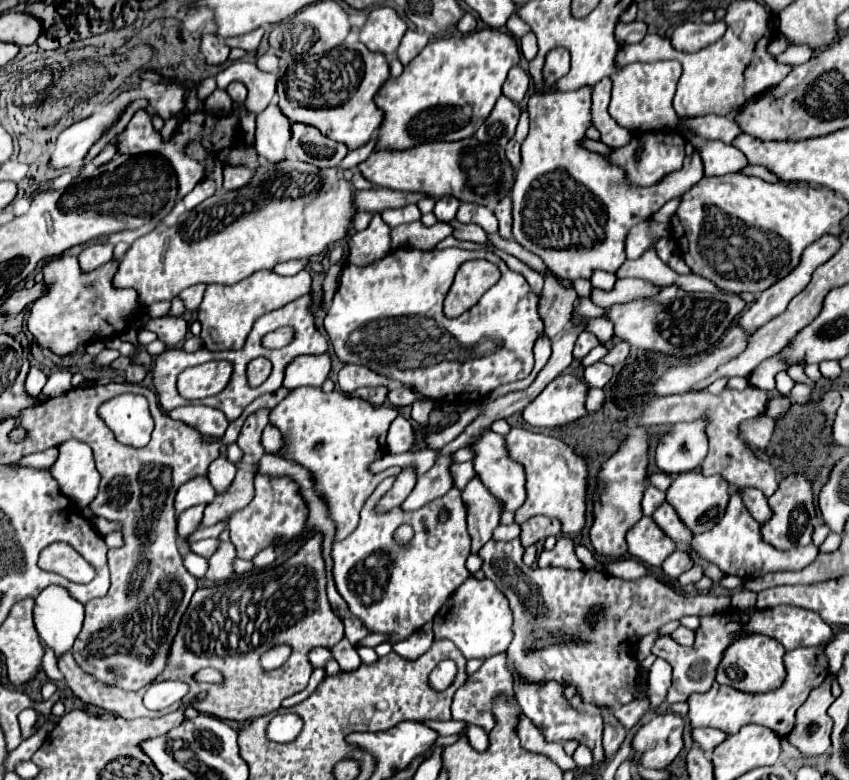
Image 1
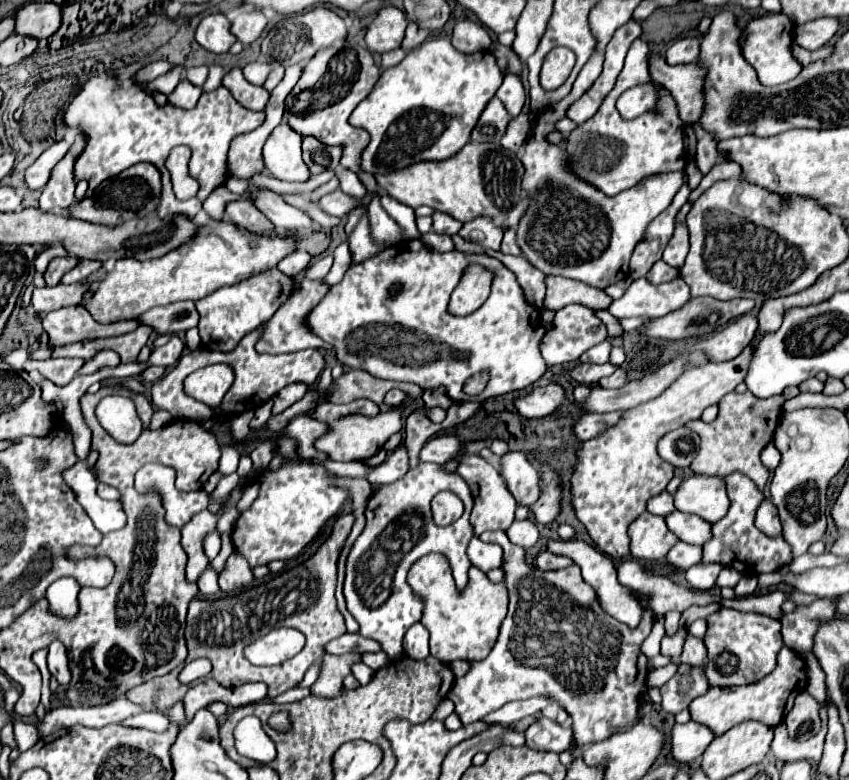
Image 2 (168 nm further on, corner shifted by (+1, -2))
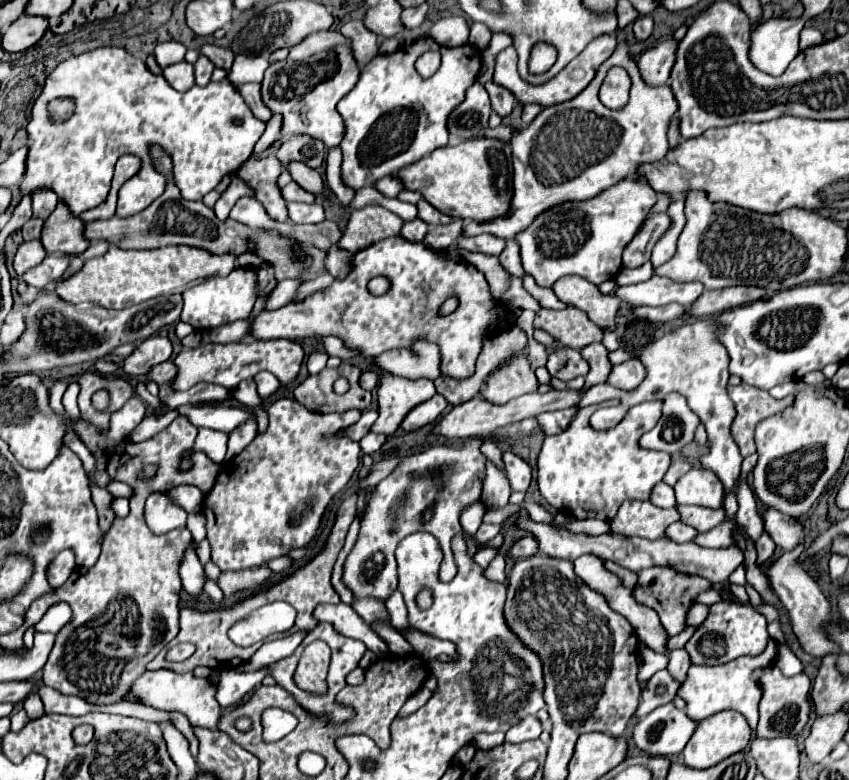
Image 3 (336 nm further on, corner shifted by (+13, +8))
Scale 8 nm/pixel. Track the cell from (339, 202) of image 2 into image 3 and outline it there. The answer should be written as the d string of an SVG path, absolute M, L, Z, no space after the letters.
M289 182L287 186L283 186L283 188L279 188L279 190L281 190L281 196L283 196L285 202L305 202L305 204L315 202L315 196L309 194L309 192L305 192L305 190L303 190L301 186L297 186L295 182Z

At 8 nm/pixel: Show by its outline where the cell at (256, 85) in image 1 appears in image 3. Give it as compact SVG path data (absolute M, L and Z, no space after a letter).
M199 56L194 64L196 85L206 86L211 80L214 69L214 64L211 64L208 58L205 58L205 56Z

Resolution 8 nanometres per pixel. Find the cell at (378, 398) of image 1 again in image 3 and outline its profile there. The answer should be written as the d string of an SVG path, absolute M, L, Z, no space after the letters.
M281 398L269 406L267 414L267 430L263 434L257 432L253 442L241 454L221 464L221 474L217 476L215 486L205 494L201 504L207 540L211 544L211 560L223 572L263 566L273 558L287 556L291 550L307 546L315 538L333 496L345 488L345 484L359 468L359 444L347 436L339 436L339 432L359 420L359 410L349 410L343 414L317 414L305 410L305 406L295 400Z

